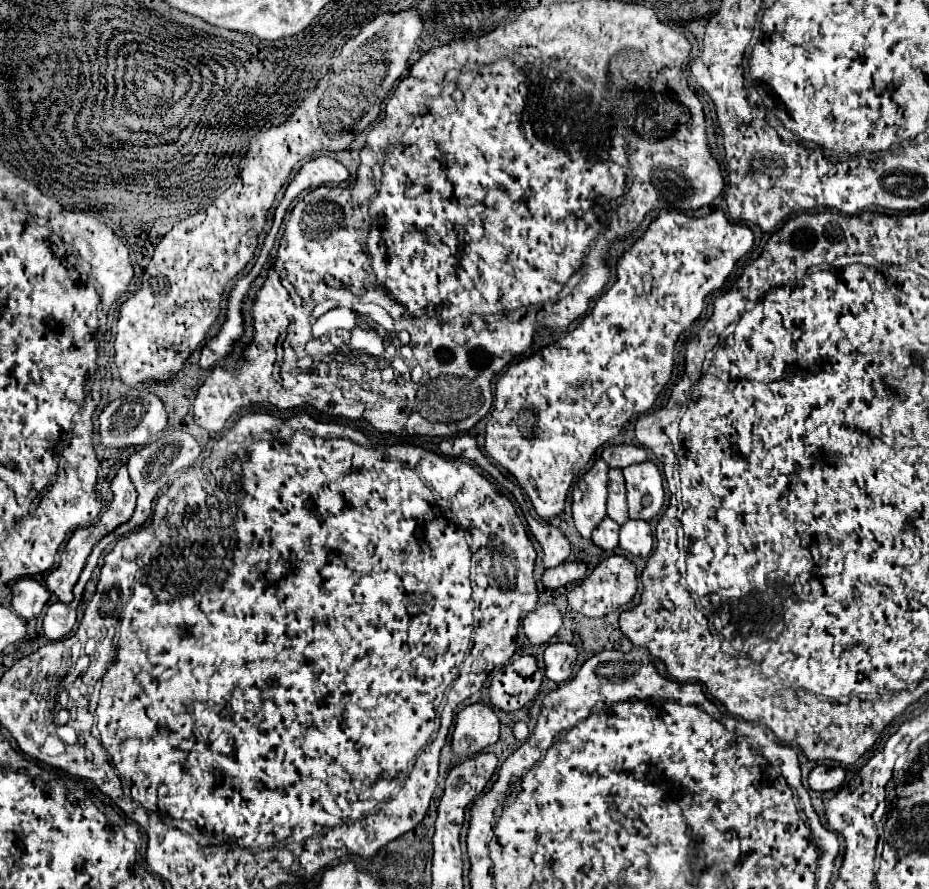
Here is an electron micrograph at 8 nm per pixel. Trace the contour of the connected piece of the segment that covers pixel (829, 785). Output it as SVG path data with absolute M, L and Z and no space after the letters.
M817 766L811 770L809 774L809 786L811 790L817 790L817 792L827 792L827 790L835 790L843 784L845 780L845 770L835 766L835 768L829 768L829 766Z

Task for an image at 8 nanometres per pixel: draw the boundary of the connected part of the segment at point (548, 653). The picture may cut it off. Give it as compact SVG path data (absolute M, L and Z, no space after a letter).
M555 642L545 648L545 674L553 682L565 682L577 660L577 648L569 642Z

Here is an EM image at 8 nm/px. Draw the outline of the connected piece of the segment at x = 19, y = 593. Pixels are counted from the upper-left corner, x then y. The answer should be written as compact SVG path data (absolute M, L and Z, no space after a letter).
M35 578L17 580L11 586L11 592L13 592L13 600L11 600L13 610L25 620L37 618L51 598L51 592Z

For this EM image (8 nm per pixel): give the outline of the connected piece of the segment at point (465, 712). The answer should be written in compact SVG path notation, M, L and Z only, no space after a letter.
M481 702L465 706L457 714L453 732L453 750L463 756L475 756L499 740L497 712Z

